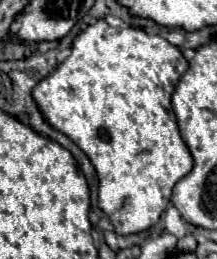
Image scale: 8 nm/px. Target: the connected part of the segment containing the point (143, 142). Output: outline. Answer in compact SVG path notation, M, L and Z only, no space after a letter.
M97 20L95 24L87 26L85 32L81 32L71 46L71 54L65 62L61 62L53 74L49 74L47 78L43 78L35 88L33 88L33 100L37 104L37 108L41 110L43 118L59 132L63 132L65 136L69 136L91 160L91 164L97 170L97 178L99 178L99 208L109 216L111 224L115 226L117 234L137 234L143 232L151 226L155 226L159 222L159 216L163 214L163 210L167 208L169 200L171 200L171 190L173 186L185 178L191 170L193 170L193 156L189 152L189 148L185 146L185 142L179 136L179 128L177 128L177 118L175 112L171 108L171 94L175 92L175 86L179 82L179 78L183 76L183 72L189 68L189 62L185 60L185 56L181 54L181 50L173 44L169 44L165 38L157 36L157 34L147 34L139 28L113 28L109 26L105 20Z

